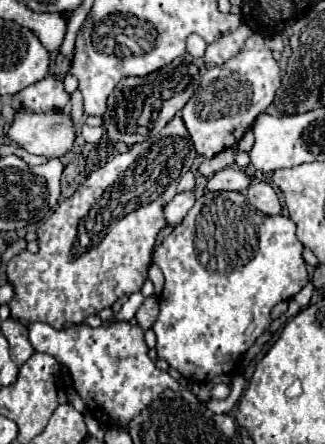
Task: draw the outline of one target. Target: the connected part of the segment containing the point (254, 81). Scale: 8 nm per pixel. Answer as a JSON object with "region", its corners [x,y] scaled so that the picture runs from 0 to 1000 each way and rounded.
{"region":[[[775,77],[751,108],[720,131],[695,135],[689,149],[634,158],[622,189],[560,243],[560,270],[585,297],[603,342],[646,360],[671,342],[738,320],[757,293],[782,279],[788,261],[837,234],[843,212],[862,198],[862,180],[862,149],[837,117],[812,104],[812,86],[800,77]]]}

